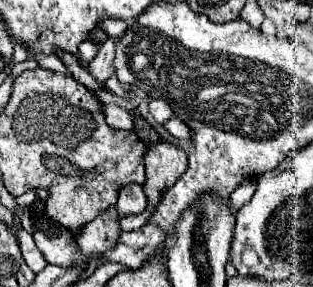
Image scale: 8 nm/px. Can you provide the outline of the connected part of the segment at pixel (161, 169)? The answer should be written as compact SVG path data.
M158 142L148 146L146 182L144 182L144 194L148 198L148 206L142 214L124 216L122 230L130 232L142 228L154 214L158 202L162 200L162 194L176 184L176 180L186 172L186 168L188 168L188 156L182 148L168 142Z

